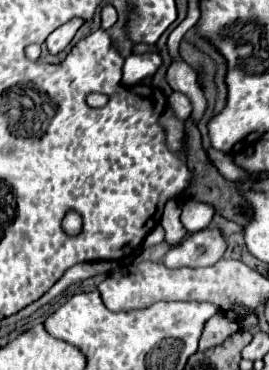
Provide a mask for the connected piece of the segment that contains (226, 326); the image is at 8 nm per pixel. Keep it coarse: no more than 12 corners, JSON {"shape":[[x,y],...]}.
{"shape":[[224,314],[204,324],[200,350],[220,344],[240,326]]}

